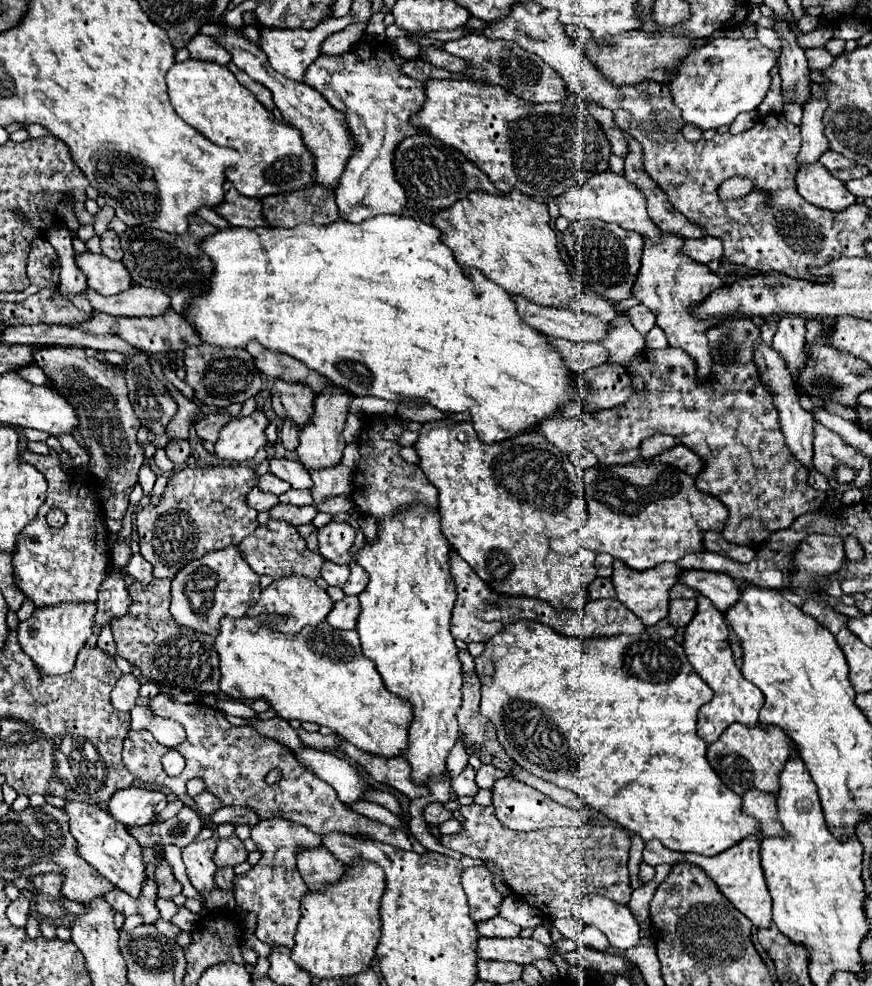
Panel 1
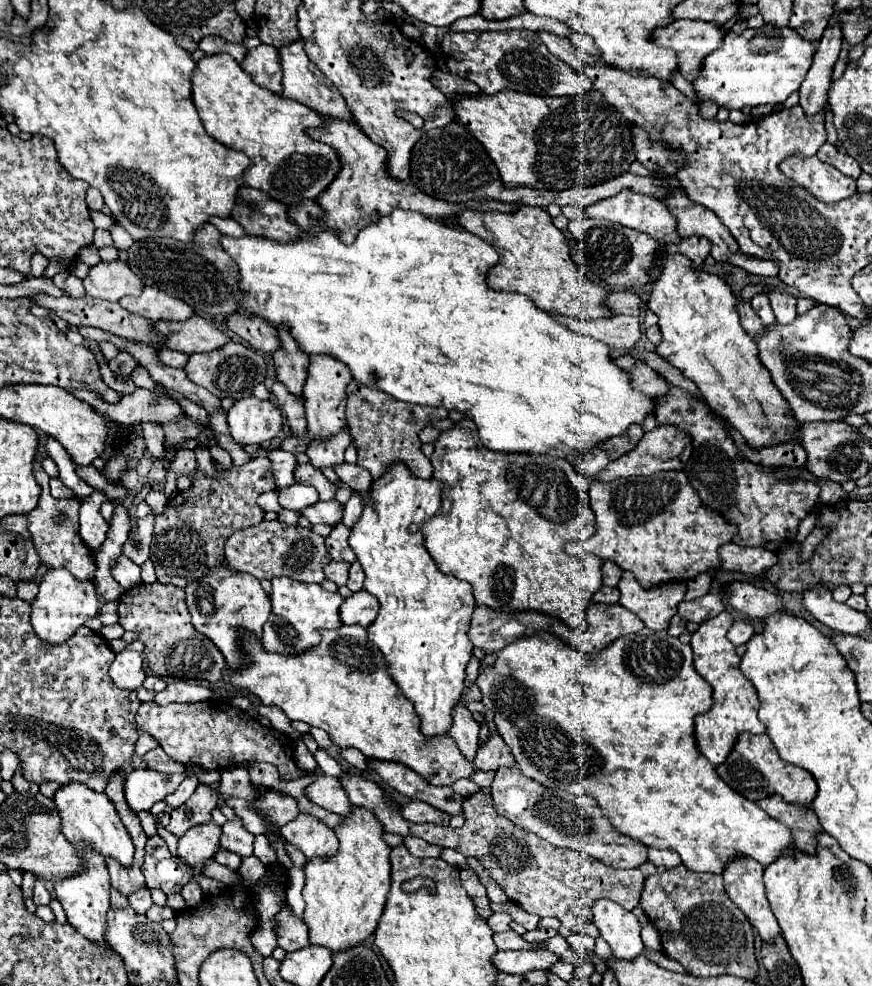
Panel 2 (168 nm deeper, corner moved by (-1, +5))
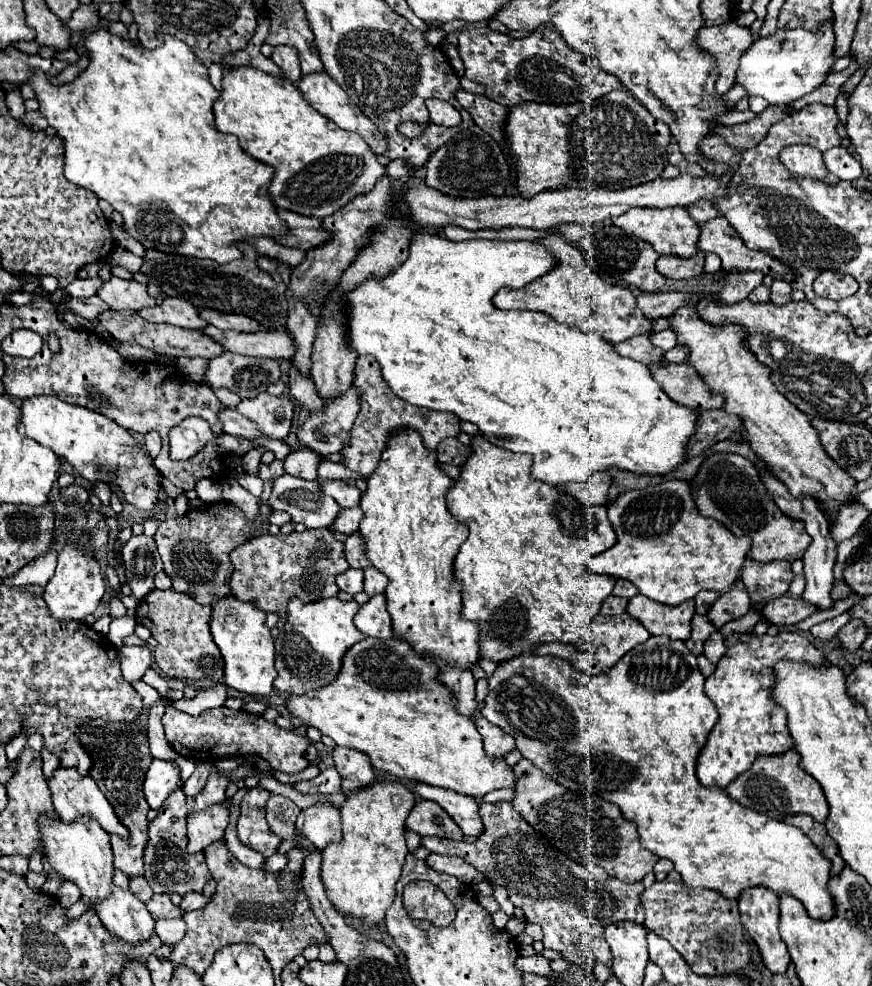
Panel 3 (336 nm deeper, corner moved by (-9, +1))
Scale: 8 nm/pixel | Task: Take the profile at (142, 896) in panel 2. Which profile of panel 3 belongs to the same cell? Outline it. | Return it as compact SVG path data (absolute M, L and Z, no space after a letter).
M144 877L130 879L130 891L144 903L148 903L152 899L152 895L154 895L154 891L148 887L148 881Z

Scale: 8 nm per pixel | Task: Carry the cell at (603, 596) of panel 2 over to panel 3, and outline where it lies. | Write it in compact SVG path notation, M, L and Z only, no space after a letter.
M610 595L610 597L602 603L600 613L602 613L602 615L622 615L622 613L626 613L626 605L628 605L626 599Z

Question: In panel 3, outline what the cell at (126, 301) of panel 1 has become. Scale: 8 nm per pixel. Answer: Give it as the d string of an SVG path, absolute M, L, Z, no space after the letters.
M166 297L158 305L148 307L148 309L140 309L138 313L146 321L152 321L152 323L168 323L168 325L176 325L176 327L184 327L184 329L200 329L200 327L206 327L208 325L200 317L200 311L192 303L188 303L184 299Z

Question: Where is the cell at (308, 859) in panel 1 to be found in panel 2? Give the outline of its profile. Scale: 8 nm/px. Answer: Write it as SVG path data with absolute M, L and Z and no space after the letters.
M300 813L294 821L286 823L280 833L292 845L302 849L306 859L312 857L332 857L338 849L338 839L334 831L314 815Z

